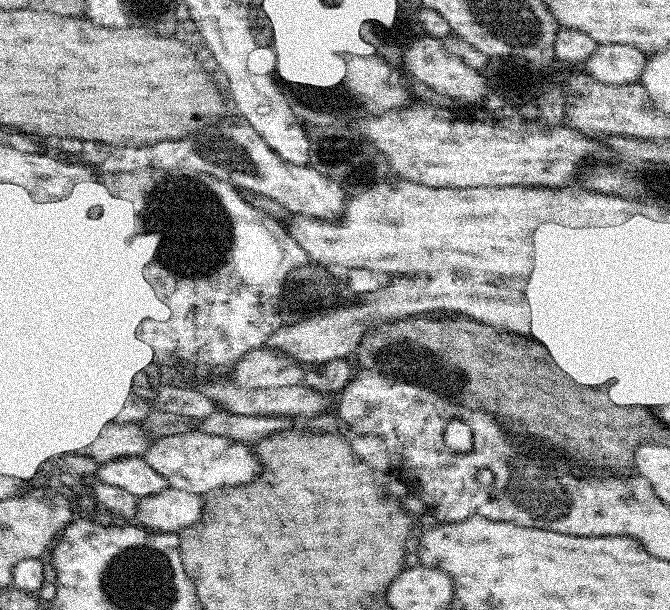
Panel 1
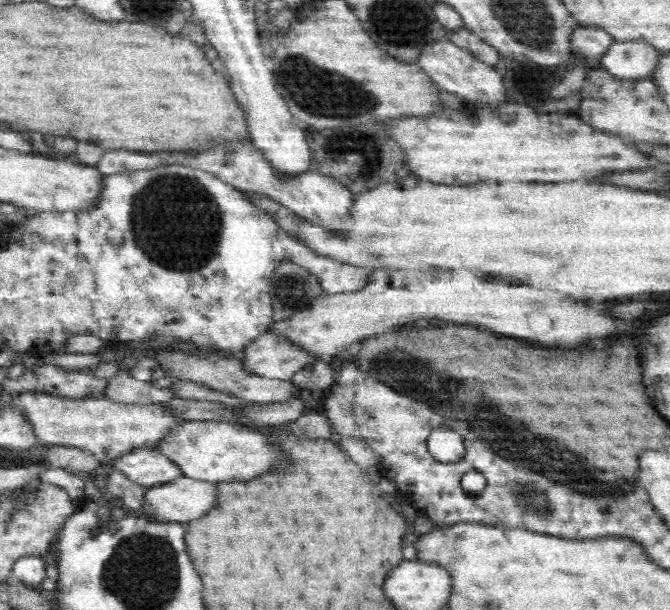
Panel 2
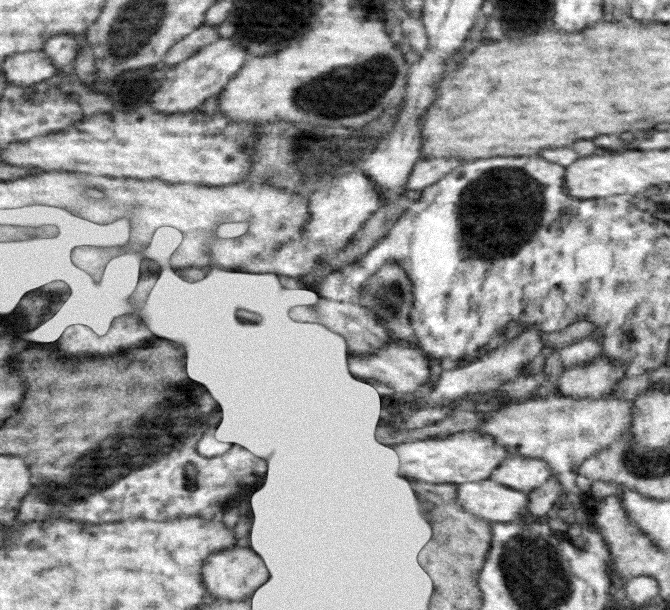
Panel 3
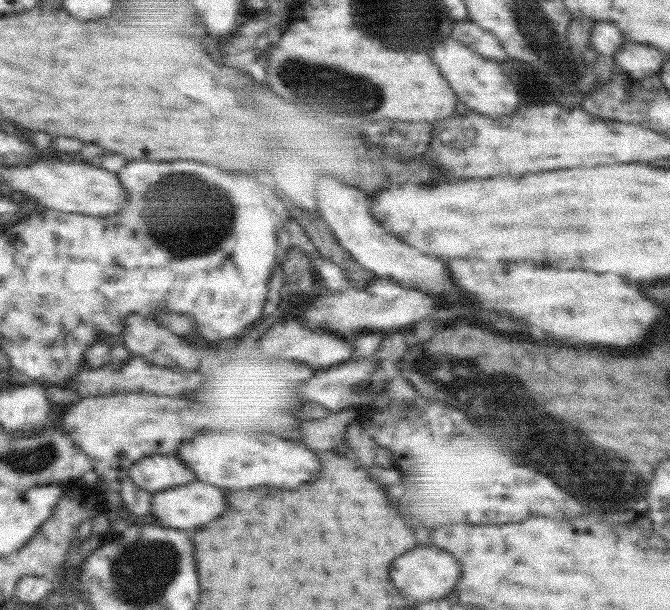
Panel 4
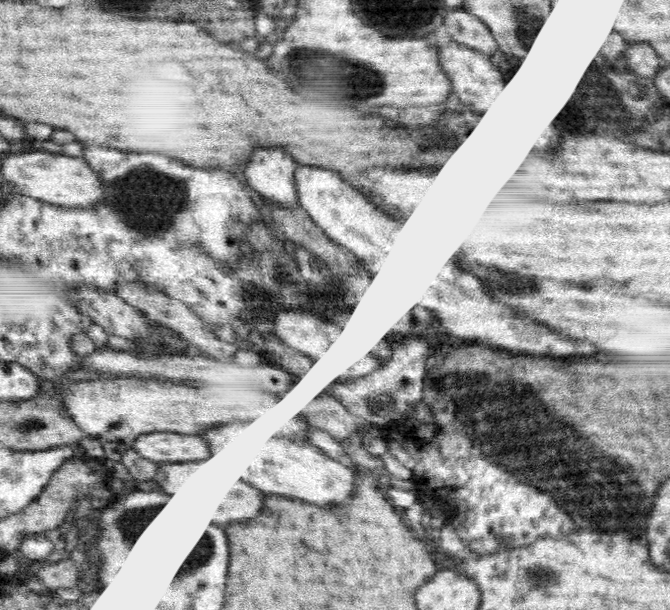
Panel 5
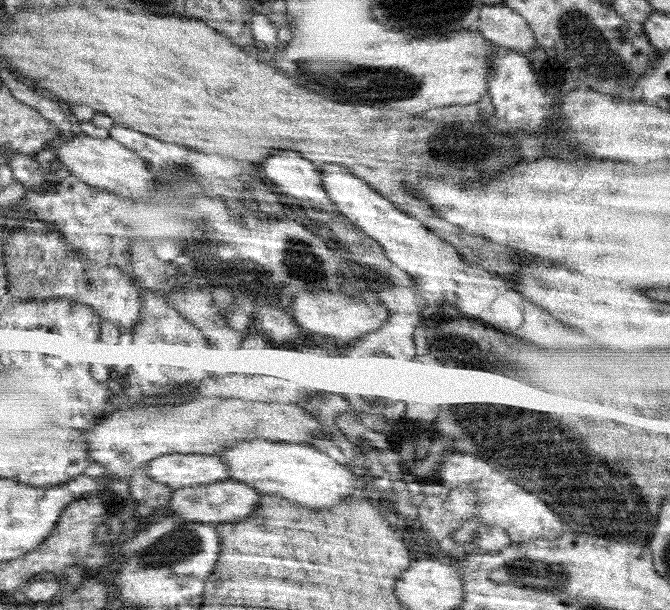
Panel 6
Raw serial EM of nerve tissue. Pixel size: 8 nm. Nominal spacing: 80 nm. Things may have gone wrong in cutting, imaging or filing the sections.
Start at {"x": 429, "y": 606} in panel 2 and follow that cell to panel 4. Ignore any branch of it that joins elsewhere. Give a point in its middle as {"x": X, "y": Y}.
{"x": 427, "y": 573}

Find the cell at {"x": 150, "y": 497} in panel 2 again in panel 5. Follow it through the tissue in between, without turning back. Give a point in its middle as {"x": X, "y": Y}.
{"x": 236, "y": 501}

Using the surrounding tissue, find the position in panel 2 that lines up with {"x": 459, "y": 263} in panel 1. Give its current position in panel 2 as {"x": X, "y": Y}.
{"x": 455, "y": 266}

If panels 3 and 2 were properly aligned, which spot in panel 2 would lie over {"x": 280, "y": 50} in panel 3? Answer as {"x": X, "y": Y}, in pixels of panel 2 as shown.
{"x": 396, "y": 55}

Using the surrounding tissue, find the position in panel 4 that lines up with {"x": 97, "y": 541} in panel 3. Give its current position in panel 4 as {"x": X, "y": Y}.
{"x": 569, "y": 544}

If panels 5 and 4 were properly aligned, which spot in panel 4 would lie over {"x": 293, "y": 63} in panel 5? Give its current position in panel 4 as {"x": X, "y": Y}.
{"x": 297, "y": 75}

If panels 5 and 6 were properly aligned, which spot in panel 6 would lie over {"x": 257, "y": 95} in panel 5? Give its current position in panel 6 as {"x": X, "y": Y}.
{"x": 257, "y": 96}

